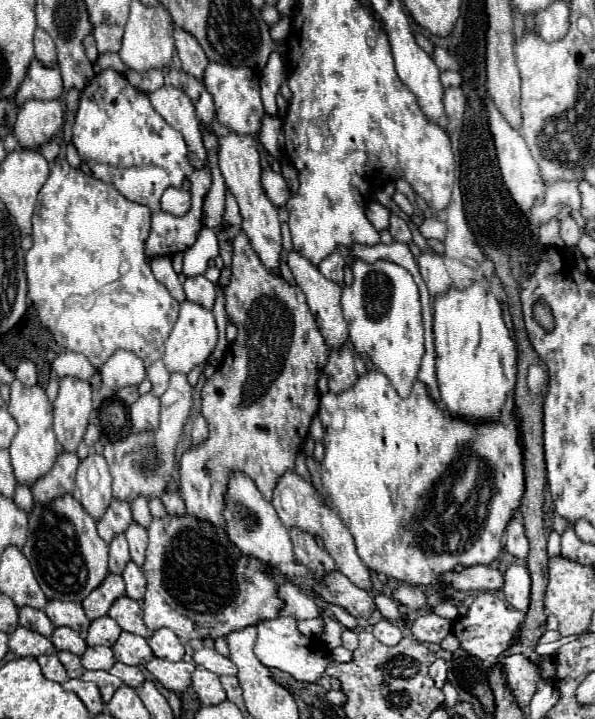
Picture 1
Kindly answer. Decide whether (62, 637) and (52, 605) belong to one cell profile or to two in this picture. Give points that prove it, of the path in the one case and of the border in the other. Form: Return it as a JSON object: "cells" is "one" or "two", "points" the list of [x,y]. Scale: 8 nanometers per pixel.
{"cells":"two","points":[[55,627],[66,626],[69,628],[73,628],[75,632],[78,632],[82,637],[84,637]]}

